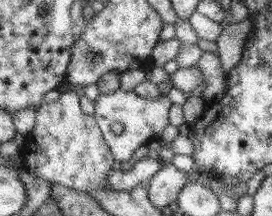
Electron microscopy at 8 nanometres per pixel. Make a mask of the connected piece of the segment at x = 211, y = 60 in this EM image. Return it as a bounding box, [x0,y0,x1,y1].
[197,51,227,101]

